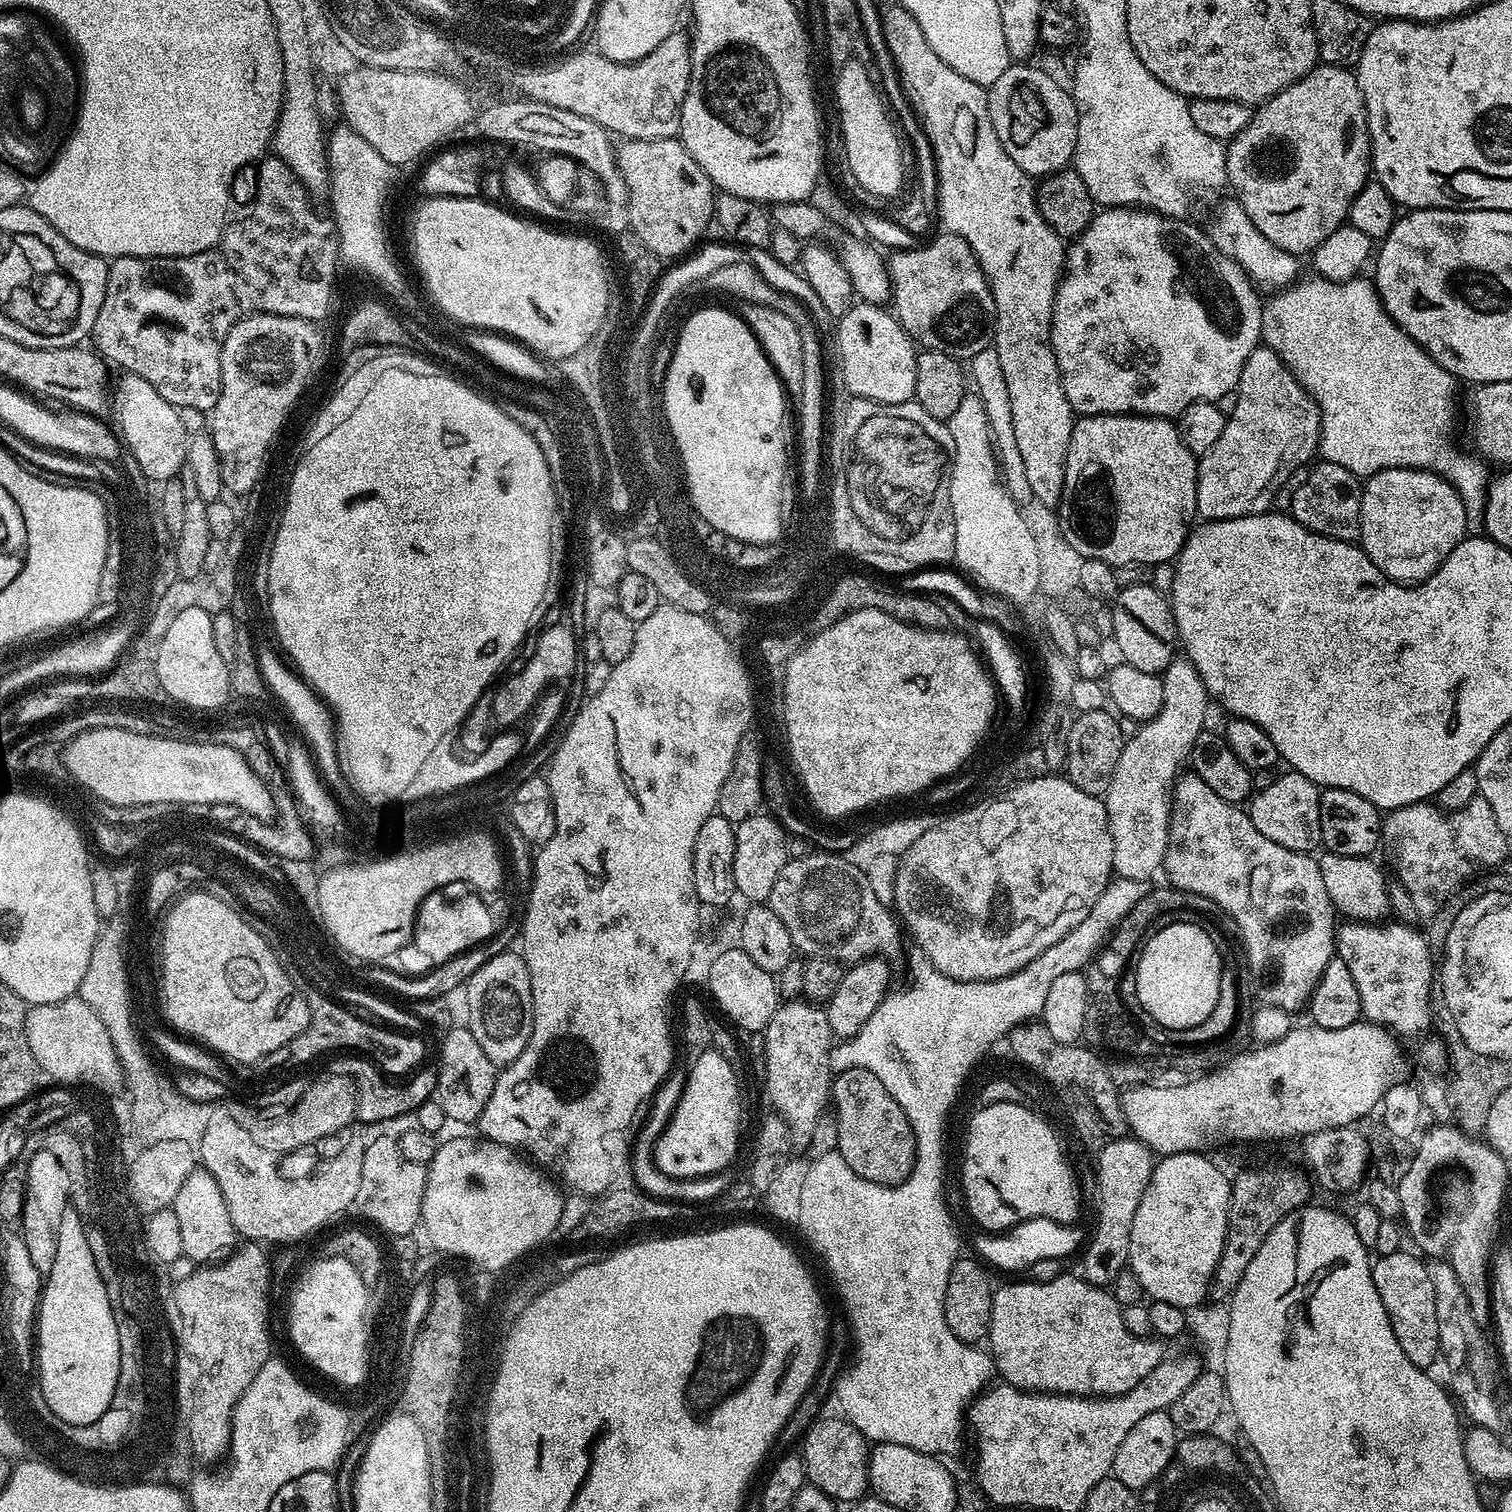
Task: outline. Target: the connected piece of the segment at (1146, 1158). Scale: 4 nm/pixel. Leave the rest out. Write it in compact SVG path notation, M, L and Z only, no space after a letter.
M1131 1135L1109 1139L1099 1151L1100 1165L1096 1168L1096 1229L1092 1232L1092 1241L1089 1239L1083 1249L1082 1275L1091 1284L1111 1286L1118 1274L1128 1267L1130 1230L1134 1226L1138 1202L1142 1202L1142 1194L1146 1194L1146 1186L1152 1177L1154 1153Z

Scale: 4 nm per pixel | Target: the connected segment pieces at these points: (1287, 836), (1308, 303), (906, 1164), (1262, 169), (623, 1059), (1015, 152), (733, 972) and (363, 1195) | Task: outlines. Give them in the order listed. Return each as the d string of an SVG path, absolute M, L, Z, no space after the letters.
M1284 770L1279 773L1276 782L1266 789L1257 791L1251 797L1246 811L1249 818L1258 826L1261 834L1266 834L1270 842L1286 846L1286 850L1315 853L1321 847L1322 818L1320 817L1320 785L1310 782L1300 772Z
M1312 274L1309 280L1301 279L1269 295L1272 297L1269 300L1267 297L1263 305L1260 331L1263 343L1280 356L1296 376L1297 382L1320 407L1322 418L1318 452L1327 463L1342 466L1357 478L1367 478L1387 468L1422 468L1425 472L1434 472L1449 480L1458 490L1469 521L1479 521L1488 496L1489 465L1471 451L1459 452L1452 448L1448 441L1452 432L1452 411L1456 408L1458 381L1393 322L1390 314L1384 311L1375 283L1364 279L1335 284L1325 276Z
M848 1068L835 1073L830 1100L838 1122L836 1152L843 1167L865 1184L881 1184L887 1188L901 1184L911 1174L916 1161L916 1139L902 1106L890 1098L890 1090L870 1070Z
M1321 63L1319 66L1311 68L1308 73L1298 82L1286 86L1276 96L1271 96L1253 111L1250 122L1240 133L1226 144L1226 162L1228 163L1228 184L1233 188L1235 199L1240 202L1251 222L1258 228L1275 246L1293 254L1311 254L1315 252L1317 246L1334 230L1338 230L1348 219L1348 211L1354 202L1354 198L1362 190L1362 186L1367 184L1372 172L1372 139L1368 133L1368 115L1364 109L1364 95L1356 81L1355 71L1339 64Z
M662 602L658 610L650 614L650 618L637 623L630 655L623 662L613 664L606 686L581 703L576 716L567 725L568 733L559 737L556 752L547 765L551 771L549 795L556 829L549 841L539 845L537 852L540 853L532 868L532 884L528 888L522 925L522 955L532 979L532 1033L526 1042L526 1050L522 1050L522 1054L518 1054L514 1062L503 1065L502 1071L497 1075L494 1094L490 1094L490 1102L486 1102L482 1110L478 1129L480 1128L479 1135L485 1141L527 1154L561 1185L569 1184L573 1193L595 1198L606 1191L610 1186L614 1167L613 1157L608 1157L610 1145L607 1136L623 1129L636 1104L640 1100L652 1098L656 1088L673 1071L673 1037L665 1029L664 1005L673 984L676 984L677 977L680 977L684 965L688 963L696 932L696 907L701 902L694 886L694 838L698 838L702 822L706 822L706 818L716 812L718 794L722 790L722 782L726 782L734 766L740 745L740 732L744 731L748 716L748 684L744 671L741 671L740 664L736 664L726 640L711 619L707 615L690 614L690 610Z
M1028 62L1009 63L1007 70L987 89L990 122L994 126L994 134L998 134L998 142L1002 142L1002 150L1018 162L1018 166L1026 176L1043 178L1053 172L1065 171L1073 163L1076 154L1076 139L1080 125L1080 113L1073 93L1064 88L1052 76L1047 76L1040 68L1031 68Z
M741 948L716 959L716 968L712 968L710 979L712 992L716 992L716 996L720 996L720 1004L724 1004L725 1017L748 1032L763 1033L782 1003L777 977L762 970L762 966L758 966L758 962L754 962L754 958L750 958L750 954Z
M376 1136L367 1141L362 1154L362 1182L358 1182L355 1211L364 1209L369 1225L396 1232L412 1227L416 1210L423 1202L428 1169L418 1162L410 1162L402 1154L399 1143L388 1136Z

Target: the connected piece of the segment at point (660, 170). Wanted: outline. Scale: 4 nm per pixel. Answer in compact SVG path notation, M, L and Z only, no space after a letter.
M679 139L624 140L621 145L616 148L616 165L628 187L627 223L635 224L644 240L652 248L656 248L656 251L677 250L682 254L693 251L701 243L700 235L707 230L708 224L710 228L714 220L716 196L710 177L704 173L702 166L698 166L698 162L694 162L694 158L684 149Z

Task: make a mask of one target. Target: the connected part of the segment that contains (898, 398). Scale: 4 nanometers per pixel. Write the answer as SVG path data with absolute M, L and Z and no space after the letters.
M853 303L839 317L834 335L840 343L840 372L853 397L883 404L907 404L916 394L917 345L887 307Z

